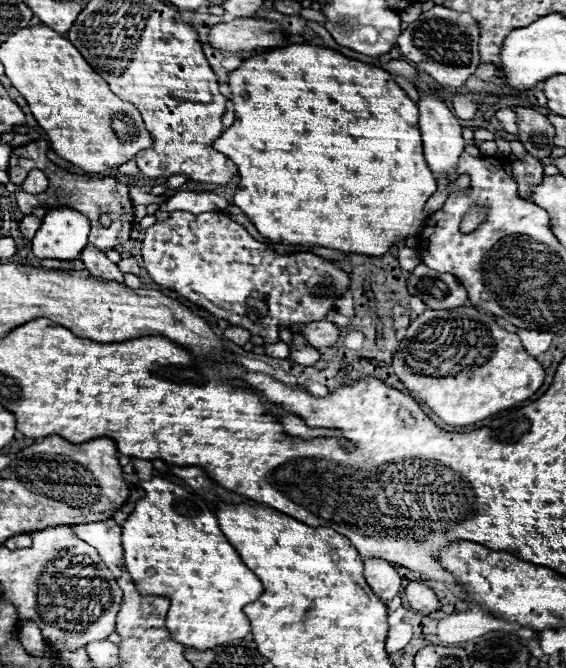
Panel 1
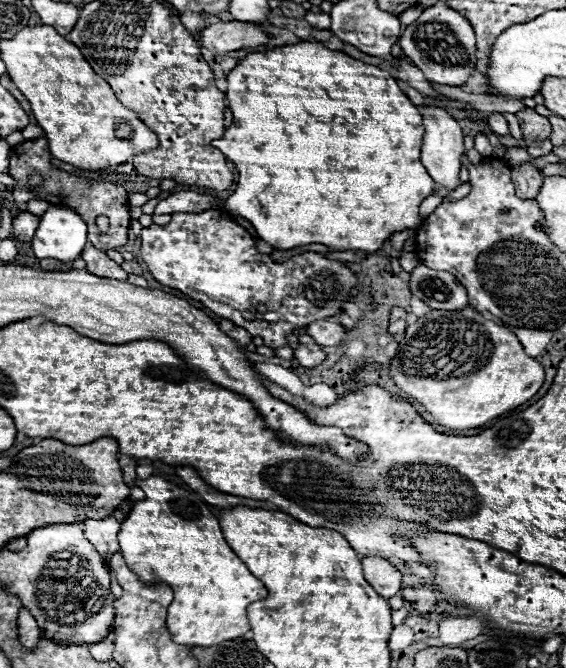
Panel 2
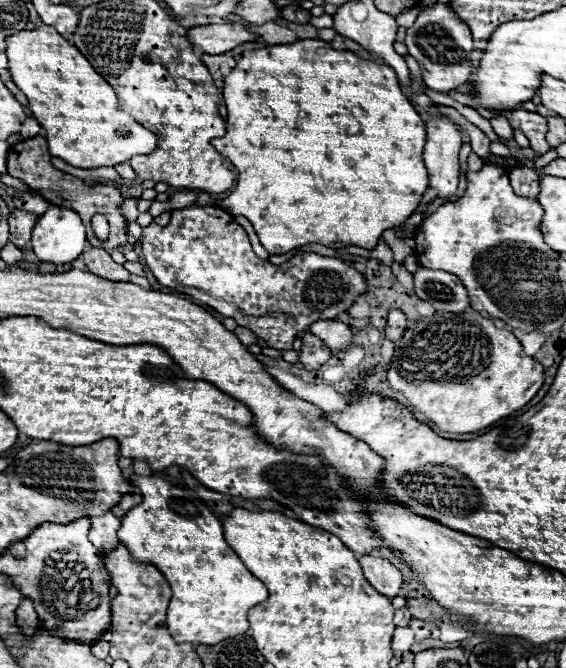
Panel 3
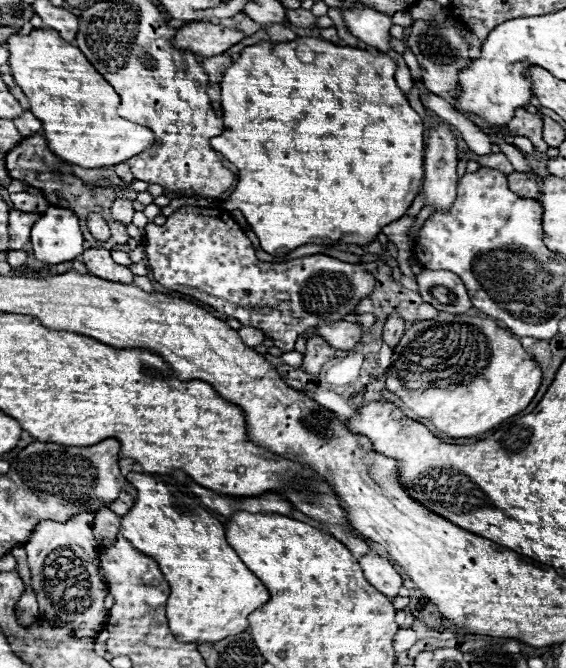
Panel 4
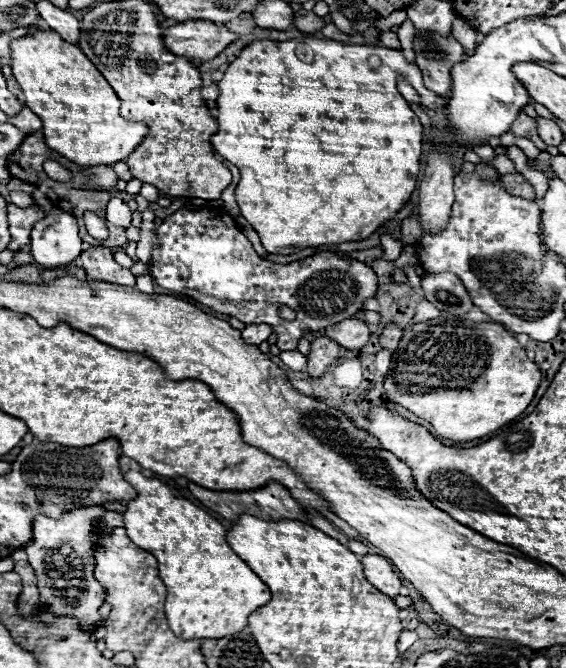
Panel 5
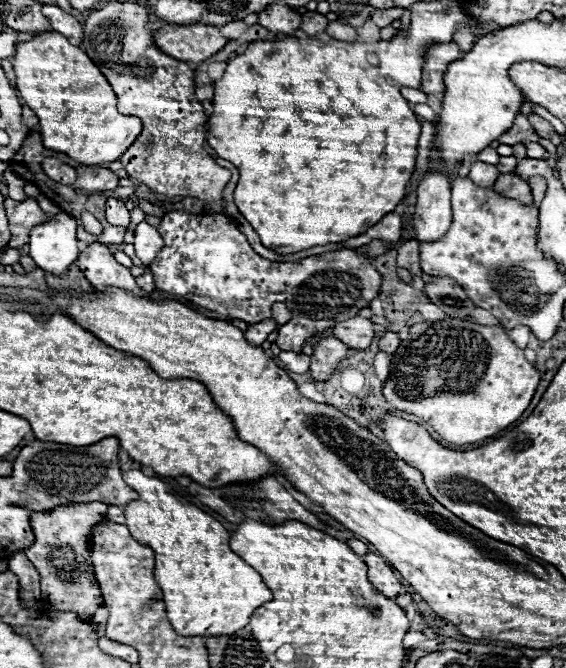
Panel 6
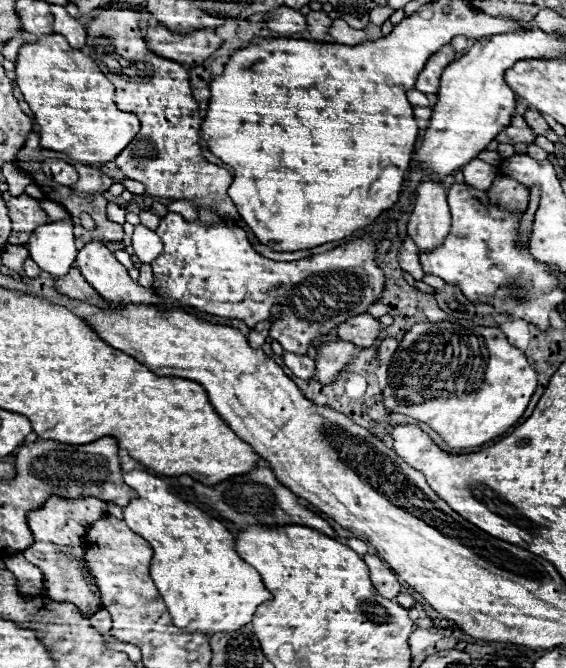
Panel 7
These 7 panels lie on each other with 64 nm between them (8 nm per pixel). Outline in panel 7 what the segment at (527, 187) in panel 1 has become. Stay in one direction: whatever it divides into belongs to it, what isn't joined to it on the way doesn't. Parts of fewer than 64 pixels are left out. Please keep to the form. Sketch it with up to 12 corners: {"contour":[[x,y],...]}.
{"contour":[[508,176],[492,182],[492,204],[524,212],[530,202],[528,188]]}

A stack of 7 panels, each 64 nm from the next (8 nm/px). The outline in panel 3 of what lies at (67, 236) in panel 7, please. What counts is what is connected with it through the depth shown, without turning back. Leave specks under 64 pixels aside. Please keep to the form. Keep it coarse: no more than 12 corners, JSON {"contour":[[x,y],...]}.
{"contour":[[50,206],[36,222],[38,260],[74,262],[86,246],[76,212]]}

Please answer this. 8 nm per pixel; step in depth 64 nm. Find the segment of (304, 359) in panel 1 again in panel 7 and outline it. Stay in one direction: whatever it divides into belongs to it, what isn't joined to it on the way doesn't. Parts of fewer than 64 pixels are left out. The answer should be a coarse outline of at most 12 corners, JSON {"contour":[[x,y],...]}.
{"contour":[[328,340],[318,348],[320,384],[334,384],[338,372],[354,358],[356,346]]}

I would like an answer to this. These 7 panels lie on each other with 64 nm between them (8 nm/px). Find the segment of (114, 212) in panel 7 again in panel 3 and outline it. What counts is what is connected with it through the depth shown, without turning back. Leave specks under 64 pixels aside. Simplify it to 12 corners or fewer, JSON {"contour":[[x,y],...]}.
{"contour":[[126,198],[120,210],[128,222],[138,218],[134,198]]}

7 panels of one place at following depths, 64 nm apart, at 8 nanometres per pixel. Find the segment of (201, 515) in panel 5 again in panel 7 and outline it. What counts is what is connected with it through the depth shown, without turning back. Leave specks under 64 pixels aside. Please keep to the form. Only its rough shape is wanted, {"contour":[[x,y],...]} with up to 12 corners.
{"contour":[[126,472],[124,522],[186,634],[270,600],[232,534],[164,480]]}

